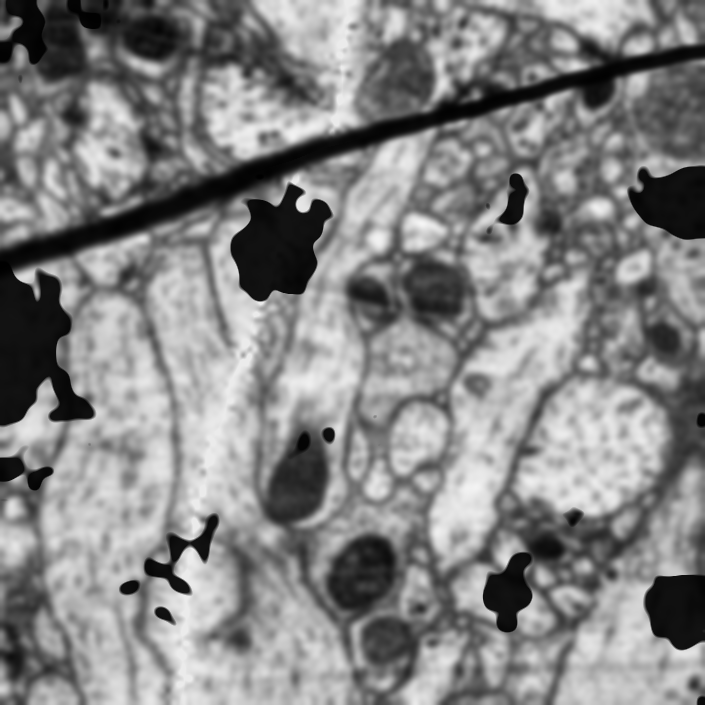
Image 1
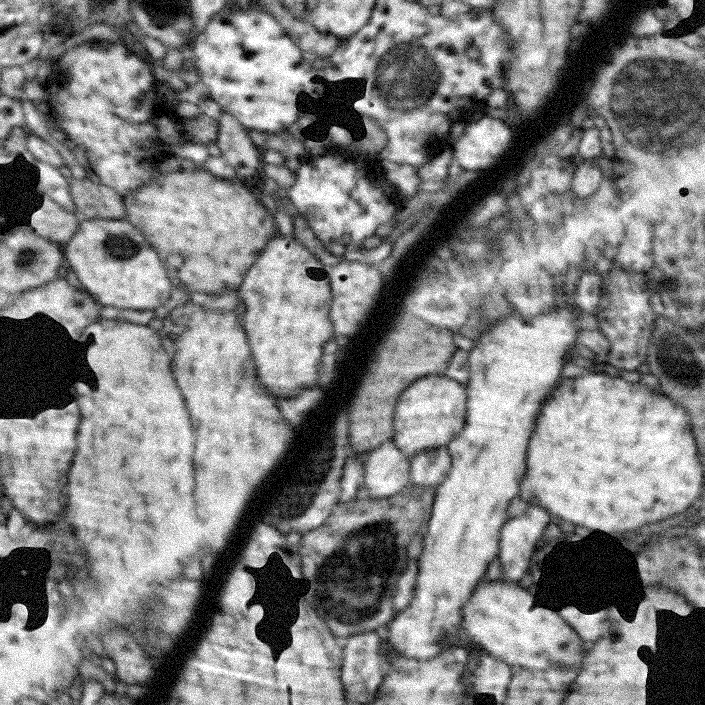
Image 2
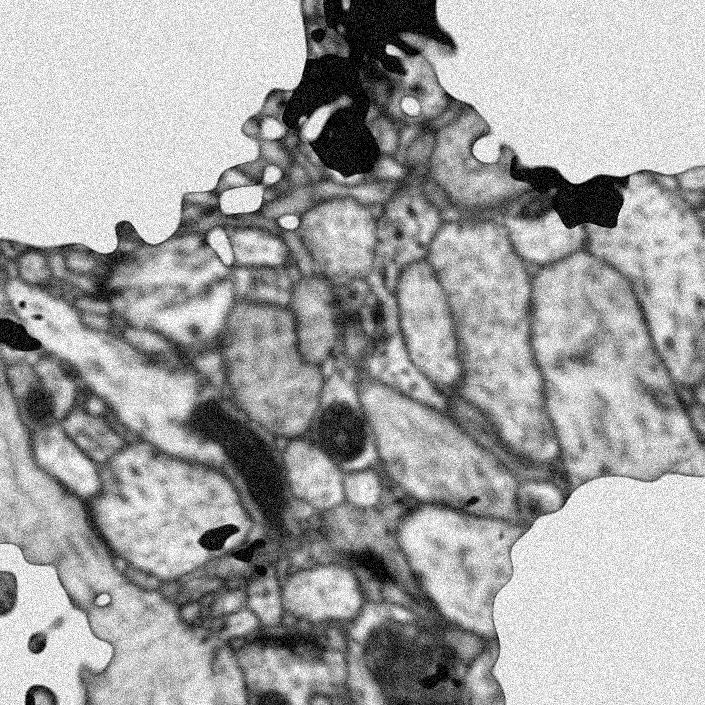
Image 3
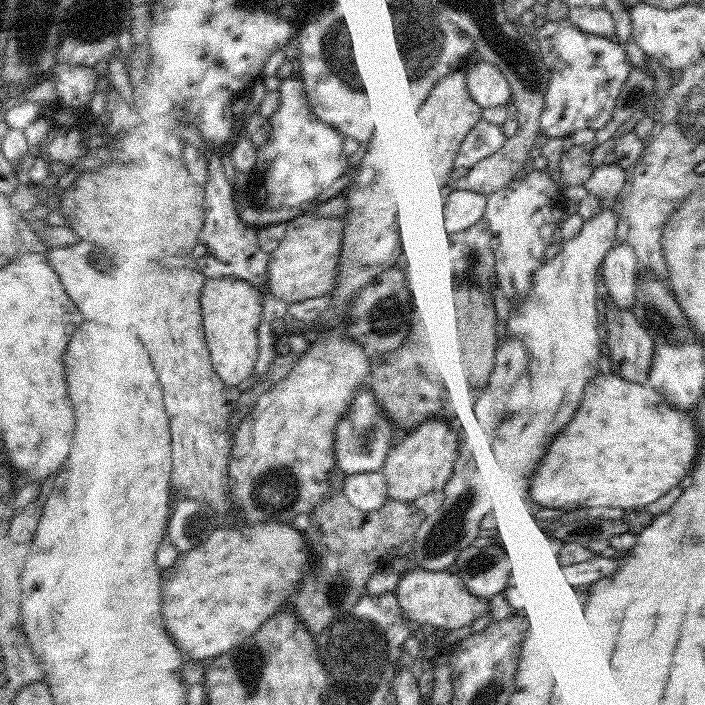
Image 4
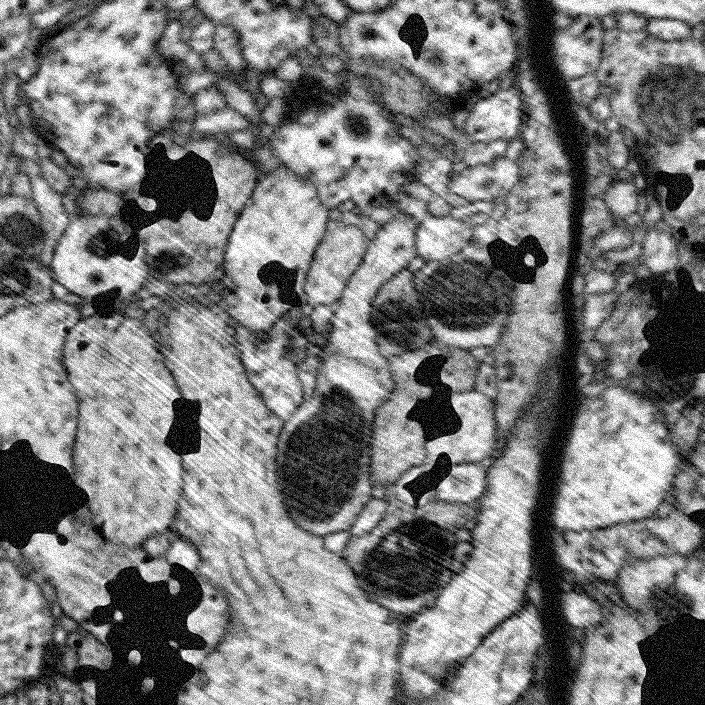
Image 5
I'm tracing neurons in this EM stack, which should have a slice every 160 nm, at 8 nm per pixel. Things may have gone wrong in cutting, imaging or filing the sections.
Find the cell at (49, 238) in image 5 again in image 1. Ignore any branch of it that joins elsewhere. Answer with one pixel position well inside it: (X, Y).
(55, 218)

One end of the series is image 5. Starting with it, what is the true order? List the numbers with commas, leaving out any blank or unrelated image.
5, 2, 1, 4, 3

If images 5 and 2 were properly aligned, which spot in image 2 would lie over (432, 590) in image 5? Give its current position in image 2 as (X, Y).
(381, 611)

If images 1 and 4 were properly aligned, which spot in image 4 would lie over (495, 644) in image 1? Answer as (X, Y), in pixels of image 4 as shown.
(448, 652)

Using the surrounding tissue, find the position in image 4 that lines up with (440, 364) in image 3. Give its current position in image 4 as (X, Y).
(228, 384)

